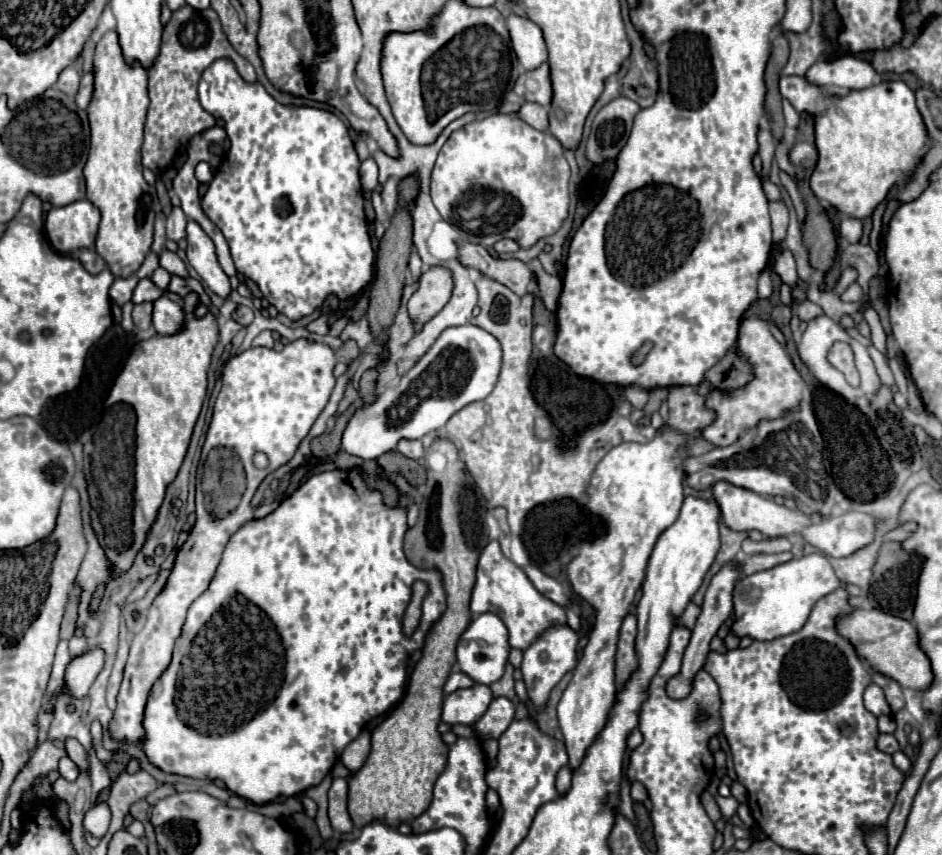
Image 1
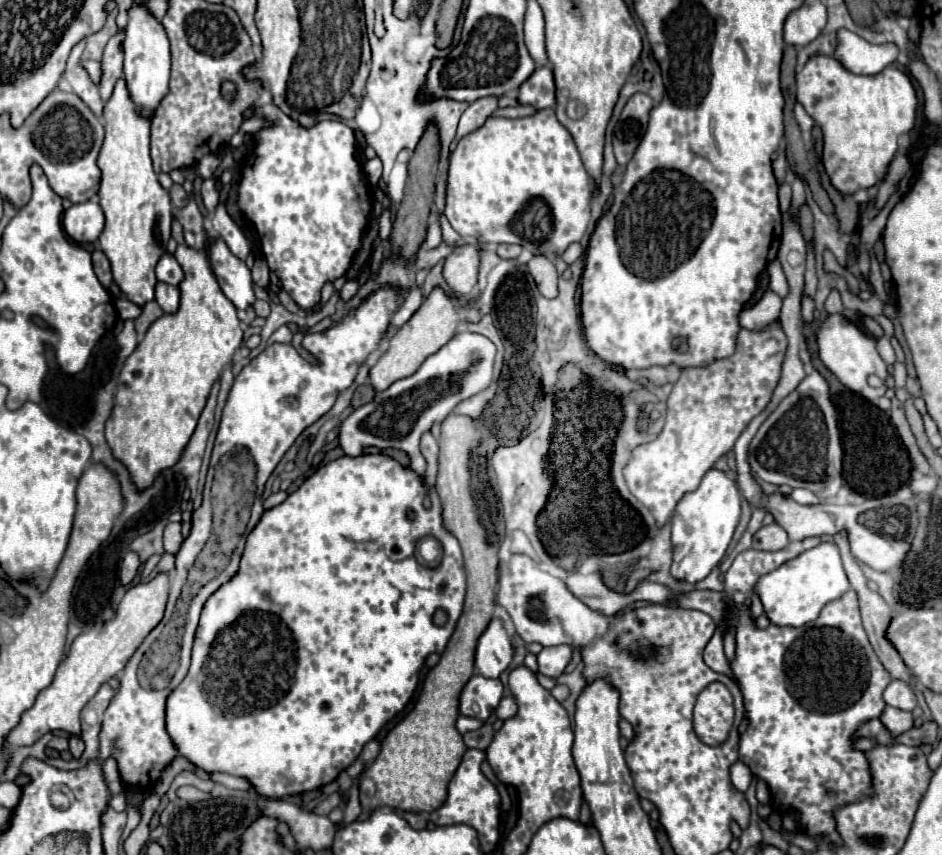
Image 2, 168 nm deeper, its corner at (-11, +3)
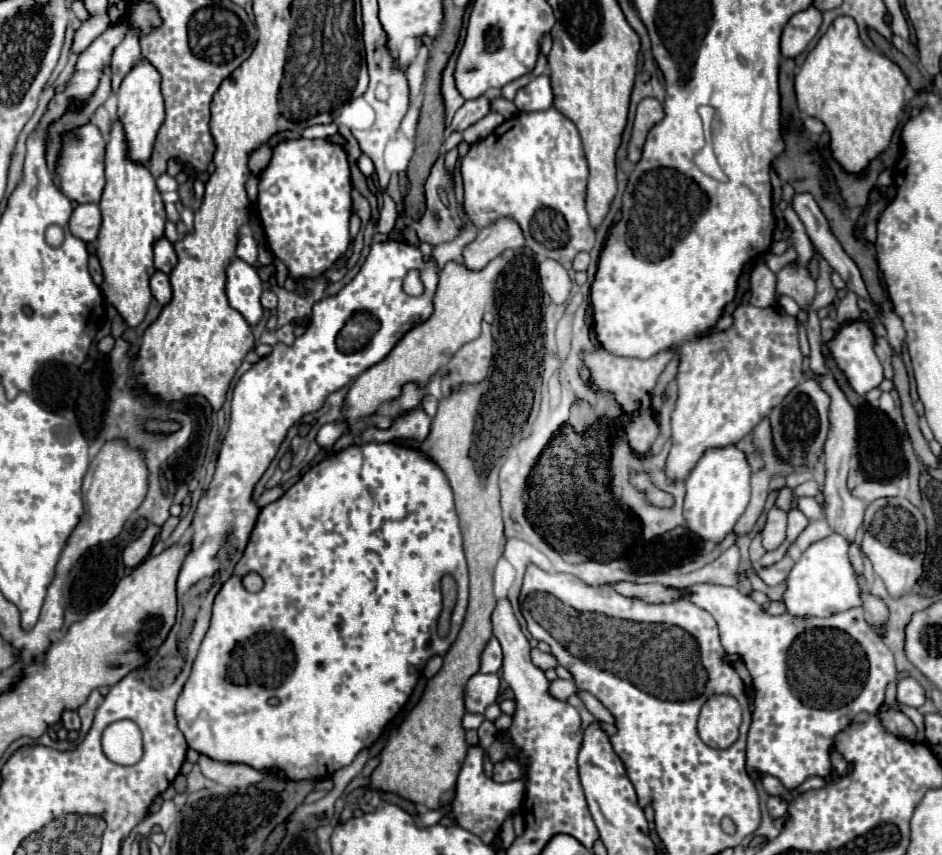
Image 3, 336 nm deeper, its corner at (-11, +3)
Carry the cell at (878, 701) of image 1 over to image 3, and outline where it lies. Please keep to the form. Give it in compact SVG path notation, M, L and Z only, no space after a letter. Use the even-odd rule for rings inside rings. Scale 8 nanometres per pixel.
M903 678L897 682L897 700L907 706L919 708L925 704L925 690L915 678Z

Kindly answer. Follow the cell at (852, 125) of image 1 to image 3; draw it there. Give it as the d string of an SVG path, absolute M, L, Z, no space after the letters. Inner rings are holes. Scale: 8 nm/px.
M851 16L833 20L795 76L799 108L827 126L833 158L847 172L865 170L865 166L889 146L899 124L897 116L905 106L905 86L907 78L899 66L863 44L857 22Z

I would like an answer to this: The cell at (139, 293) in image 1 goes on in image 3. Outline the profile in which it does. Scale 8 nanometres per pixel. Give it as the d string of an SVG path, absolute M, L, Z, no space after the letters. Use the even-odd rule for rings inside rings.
M163 236L155 242L153 252L155 252L155 268L169 274L173 270L173 266L177 264L177 254L173 250L173 244Z

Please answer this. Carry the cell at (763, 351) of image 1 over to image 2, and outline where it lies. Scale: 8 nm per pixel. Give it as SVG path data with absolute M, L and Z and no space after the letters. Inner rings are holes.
M767 290L767 294L751 308L745 308L739 314L739 324L747 330L763 330L779 320L781 314L781 298Z

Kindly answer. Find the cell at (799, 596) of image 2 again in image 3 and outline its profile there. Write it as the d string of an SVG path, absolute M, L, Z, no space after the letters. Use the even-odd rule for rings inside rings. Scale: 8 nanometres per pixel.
M831 534L815 544L811 544L799 562L791 568L787 576L785 606L793 616L831 616L855 606L863 606L863 590L859 576L855 574L849 560L851 542L841 534Z

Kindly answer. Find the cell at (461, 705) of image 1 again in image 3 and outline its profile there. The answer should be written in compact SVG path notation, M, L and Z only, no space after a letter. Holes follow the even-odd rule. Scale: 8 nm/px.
M477 672L469 678L465 688L465 708L473 714L483 714L499 696L499 676Z

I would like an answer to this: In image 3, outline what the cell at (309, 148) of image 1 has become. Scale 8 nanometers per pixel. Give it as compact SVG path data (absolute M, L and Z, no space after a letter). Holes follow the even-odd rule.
M287 140L273 150L269 166L261 174L259 182L259 216L263 220L265 236L271 252L283 260L289 274L297 280L305 276L319 276L335 264L335 260L347 250L349 216L351 216L351 172L345 150L339 144L325 140Z

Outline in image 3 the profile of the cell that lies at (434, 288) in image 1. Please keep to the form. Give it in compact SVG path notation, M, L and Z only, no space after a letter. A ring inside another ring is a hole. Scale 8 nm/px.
M499 218L485 226L479 236L465 248L463 264L471 270L485 268L493 258L497 258L507 248L519 248L525 244L521 226L513 218Z

